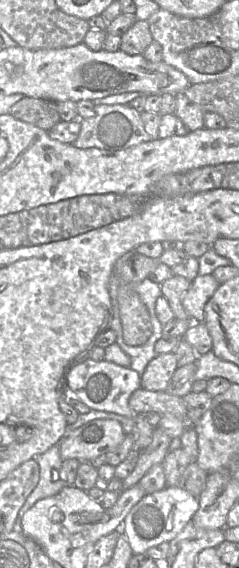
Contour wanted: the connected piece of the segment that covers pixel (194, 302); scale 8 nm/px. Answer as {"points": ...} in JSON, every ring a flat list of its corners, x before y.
{"points":[[198,275,183,297,182,305,191,322,204,321,204,307,220,284,213,275]]}

